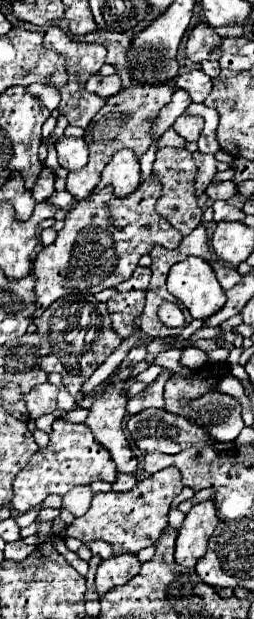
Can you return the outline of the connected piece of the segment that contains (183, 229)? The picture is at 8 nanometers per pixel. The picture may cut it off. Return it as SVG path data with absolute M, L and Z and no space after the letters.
M160 147L158 149L152 173L162 185L162 195L156 203L156 209L158 209L158 215L162 215L182 235L192 233L202 223L202 215L204 215L204 211L198 207L198 197L196 197L196 187L194 187L196 171L198 167L192 161L192 155L188 149L184 147Z

